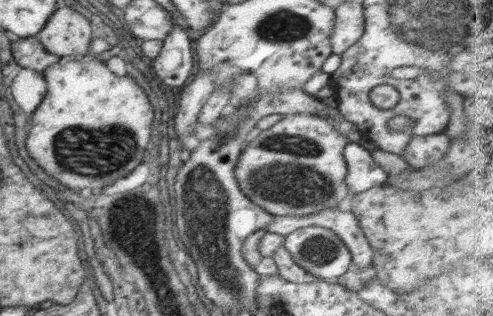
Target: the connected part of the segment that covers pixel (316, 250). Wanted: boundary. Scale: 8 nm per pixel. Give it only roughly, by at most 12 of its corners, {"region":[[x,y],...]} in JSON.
{"region":[[306,226],[285,236],[293,261],[317,279],[353,268],[331,229]]}

